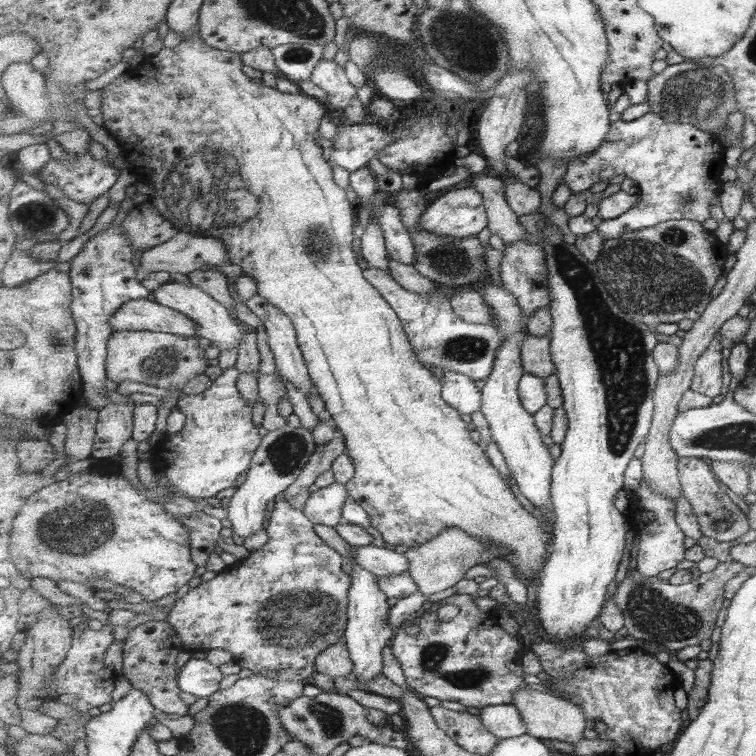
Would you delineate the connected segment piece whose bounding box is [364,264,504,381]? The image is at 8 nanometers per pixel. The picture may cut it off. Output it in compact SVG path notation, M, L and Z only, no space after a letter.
M369 265L364 269L365 278L376 287L394 308L404 323L405 332L419 362L423 366L454 370L466 374L473 380L487 380L494 369L497 349L504 336L502 332L490 324L473 324L463 320L454 310L450 297L443 292L422 295L405 290L388 270Z

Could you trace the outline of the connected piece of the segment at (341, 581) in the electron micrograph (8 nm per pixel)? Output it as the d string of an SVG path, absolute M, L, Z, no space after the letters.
M285 492L279 494L275 498L275 509L269 514L269 520L266 524L265 530L269 534L269 543L263 549L254 551L238 563L231 566L226 566L225 569L219 572L215 577L208 581L202 581L197 587L189 589L185 595L176 601L173 608L169 613L169 624L177 630L177 634L183 641L183 648L187 651L208 651L213 648L222 648L229 651L233 659L242 667L251 670L254 674L260 674L267 678L282 678L277 671L289 673L286 675L288 680L300 680L306 684L311 683L311 678L316 674L316 660L324 650L330 646L337 644L342 638L345 637L345 630L348 626L348 606L350 603L350 590L352 590L352 575L343 572L343 566L346 563L346 558L343 558L337 550L333 550L331 546L327 546L323 542L321 536L317 536L315 532L315 524L305 515L304 510L297 510L293 508L287 500L285 500Z

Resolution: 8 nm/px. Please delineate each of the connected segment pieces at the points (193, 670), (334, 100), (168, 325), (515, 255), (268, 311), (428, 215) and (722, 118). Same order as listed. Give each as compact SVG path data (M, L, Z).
M193 657L180 668L178 683L182 691L198 698L208 698L221 688L223 672L209 660Z
M322 60L317 64L311 81L328 92L329 100L324 104L332 112L336 109L345 110L351 104L351 98L358 94L357 88L349 82L345 68L337 62Z
M147 299L126 302L114 314L110 325L115 331L148 330L182 337L195 337L198 334L197 323L189 315Z
M528 241L505 244L500 260L500 278L505 290L511 291L517 297L517 302L522 306L526 317L530 317L533 312L543 307L550 308L552 292L549 289L548 266L543 245Z
M256 293L244 302L257 316L264 322L268 344L273 352L276 364L276 371L282 378L286 378L299 391L307 396L307 392L318 393L314 387L313 379L310 377L308 362L305 360L303 351L298 341L298 332L294 327L293 321L285 311L282 311L275 303L272 303L266 296Z
M451 189L428 205L420 227L441 236L467 238L488 228L488 209L476 189Z
M684 61L683 64L673 64L665 72L657 74L649 82L647 102L651 111L661 115L671 123L689 123L701 127L714 136L728 125L730 114L738 110L737 91L733 88L733 78L723 66L706 65L703 63Z

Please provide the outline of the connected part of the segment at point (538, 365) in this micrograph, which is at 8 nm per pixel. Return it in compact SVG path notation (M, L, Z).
M529 335L525 339L522 345L522 361L527 373L544 379L556 372L551 341L549 335Z

